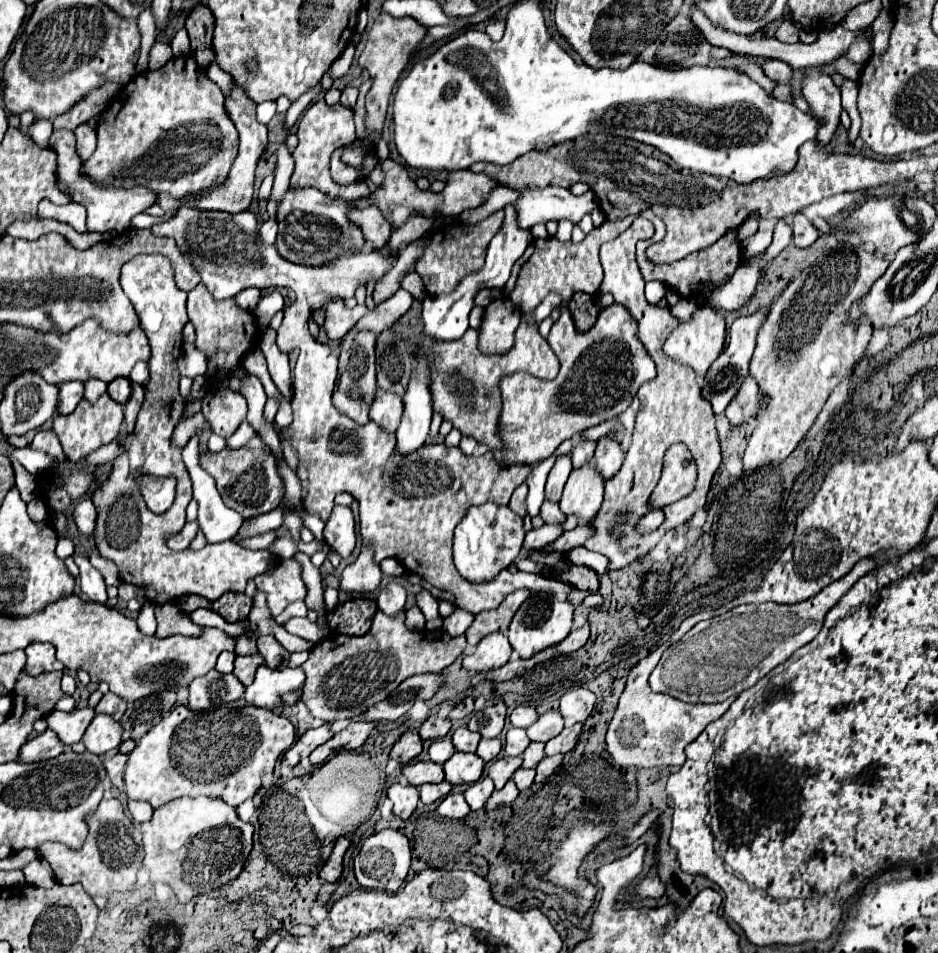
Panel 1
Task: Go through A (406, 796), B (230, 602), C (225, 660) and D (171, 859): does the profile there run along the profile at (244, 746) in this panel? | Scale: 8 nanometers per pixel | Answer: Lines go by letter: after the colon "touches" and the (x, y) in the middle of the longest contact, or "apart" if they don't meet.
A: apart
B: apart
C: apart
D: touches (197, 796)

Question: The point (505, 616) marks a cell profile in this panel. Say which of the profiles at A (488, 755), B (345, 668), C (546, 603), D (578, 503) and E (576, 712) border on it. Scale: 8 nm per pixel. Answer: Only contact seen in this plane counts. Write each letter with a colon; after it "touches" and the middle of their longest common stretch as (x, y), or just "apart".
A: apart
B: touches (466, 642)
C: touches (516, 612)
D: apart
E: apart

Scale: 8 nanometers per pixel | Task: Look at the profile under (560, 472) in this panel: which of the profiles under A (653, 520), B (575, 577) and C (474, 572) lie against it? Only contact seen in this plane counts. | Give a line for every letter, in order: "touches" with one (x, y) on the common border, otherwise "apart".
A: apart
B: apart
C: apart

